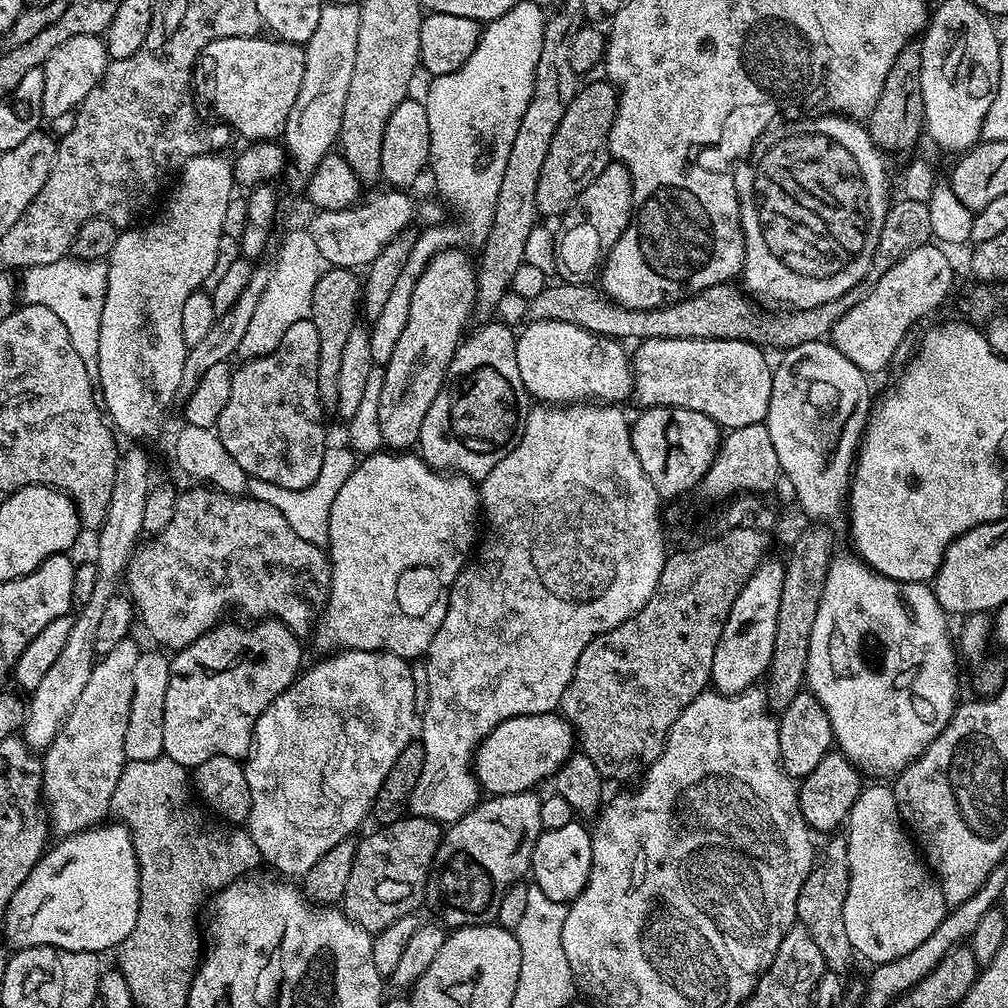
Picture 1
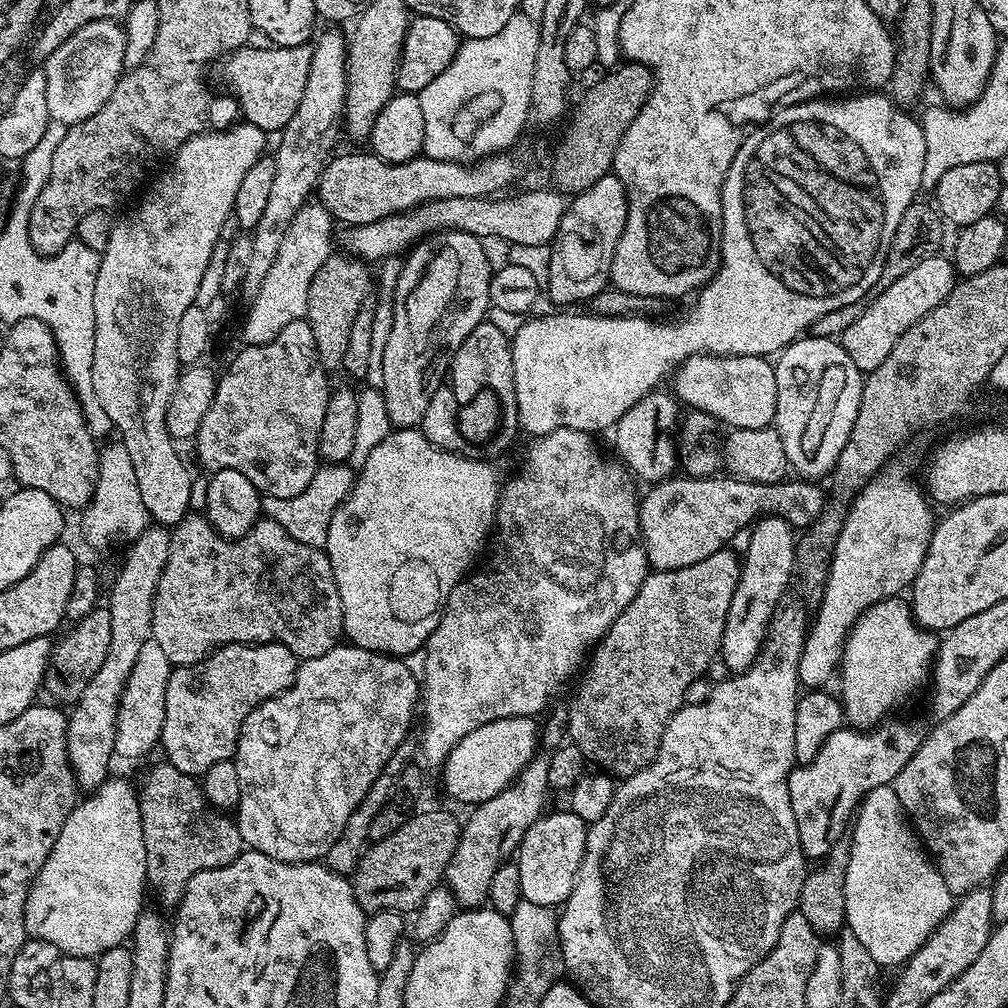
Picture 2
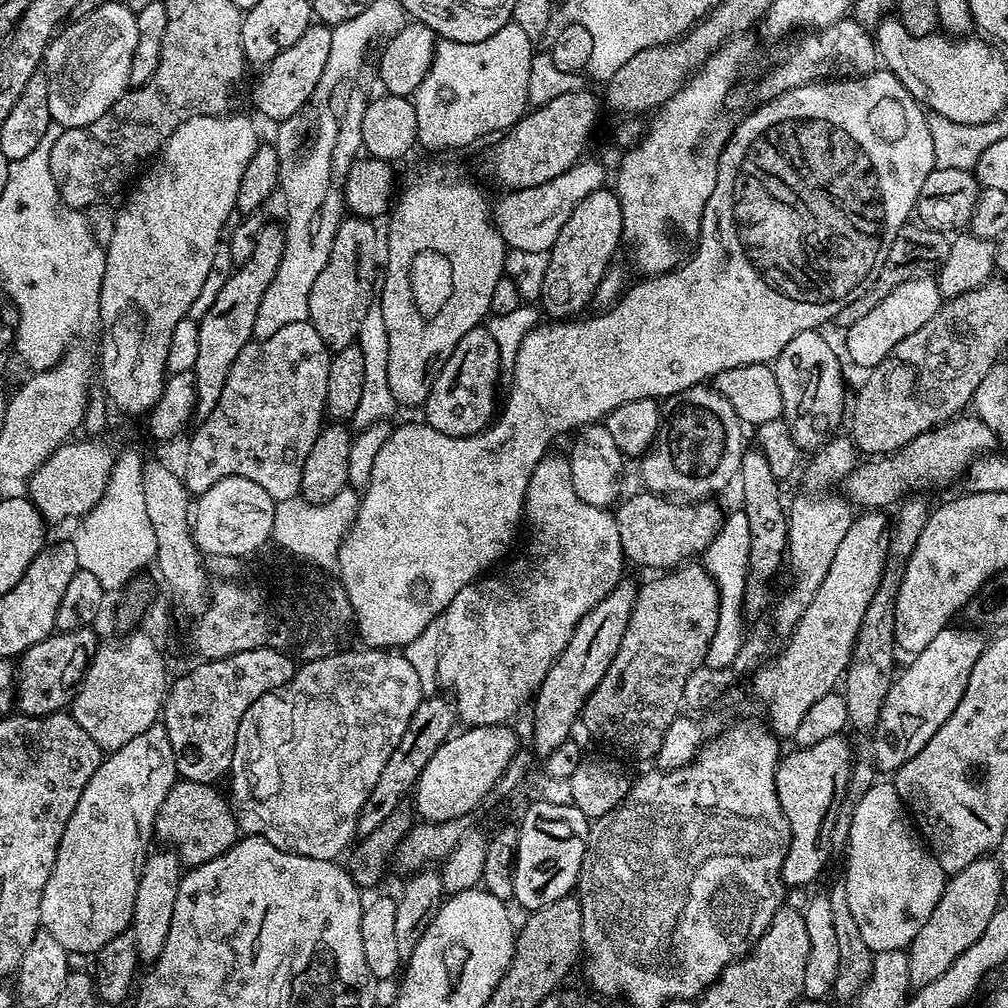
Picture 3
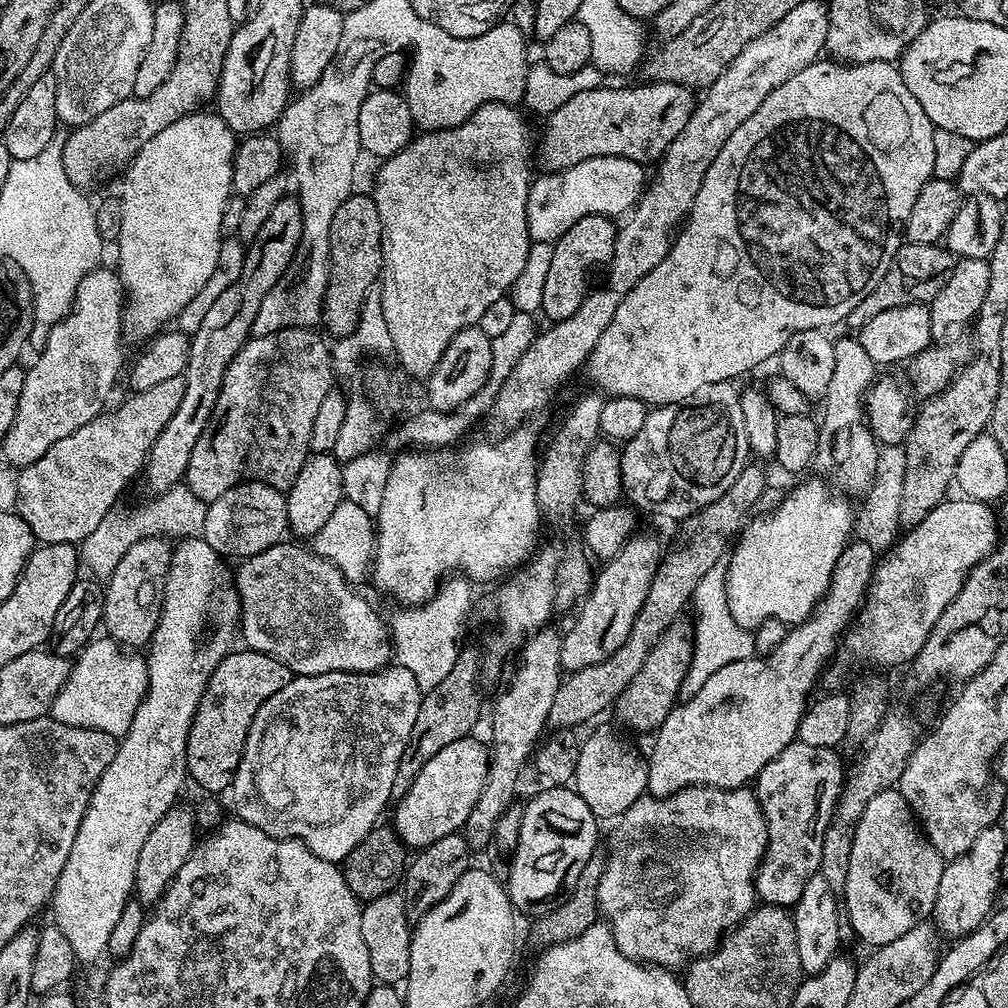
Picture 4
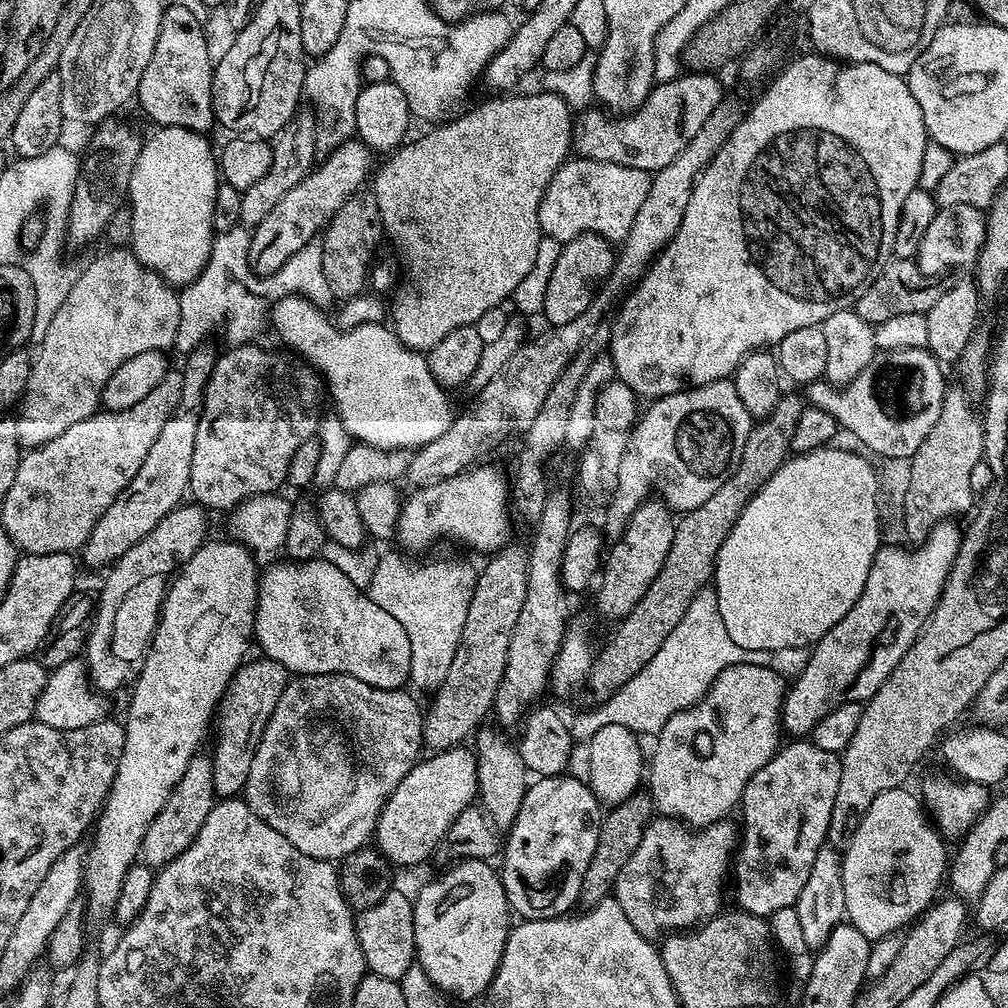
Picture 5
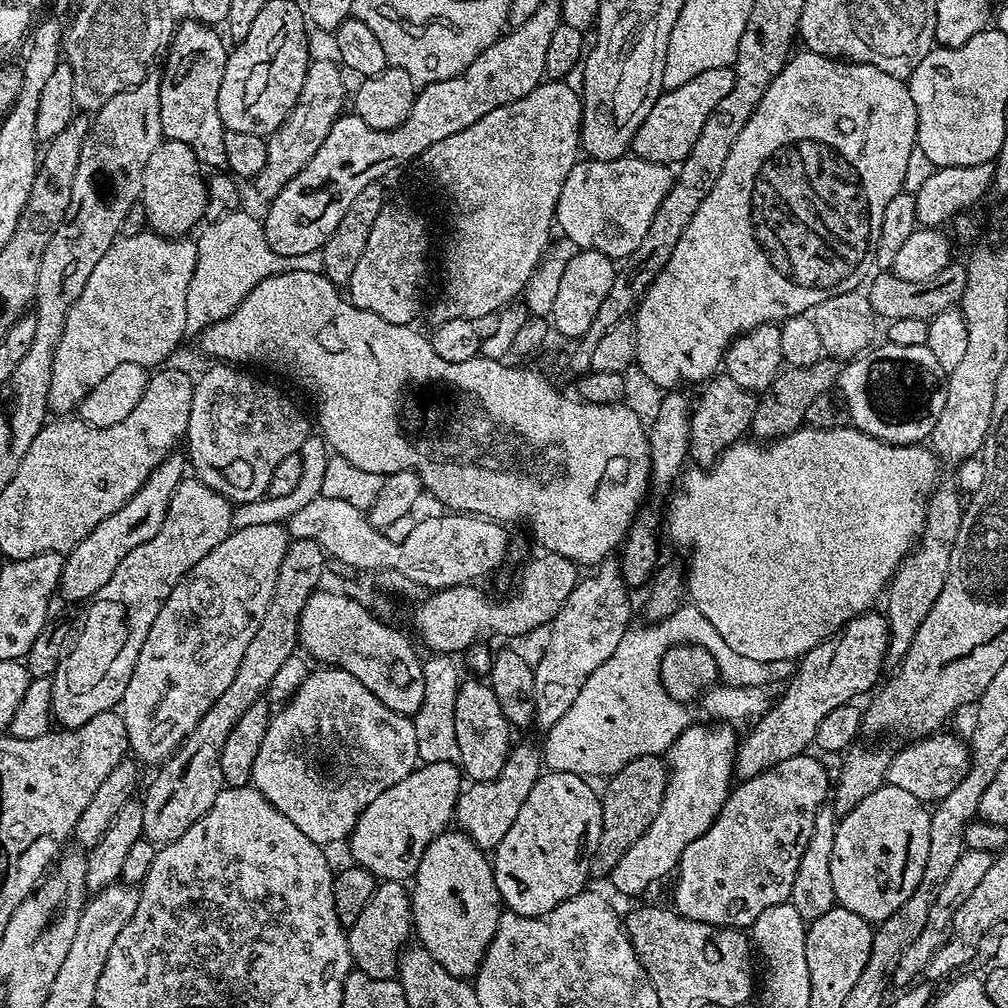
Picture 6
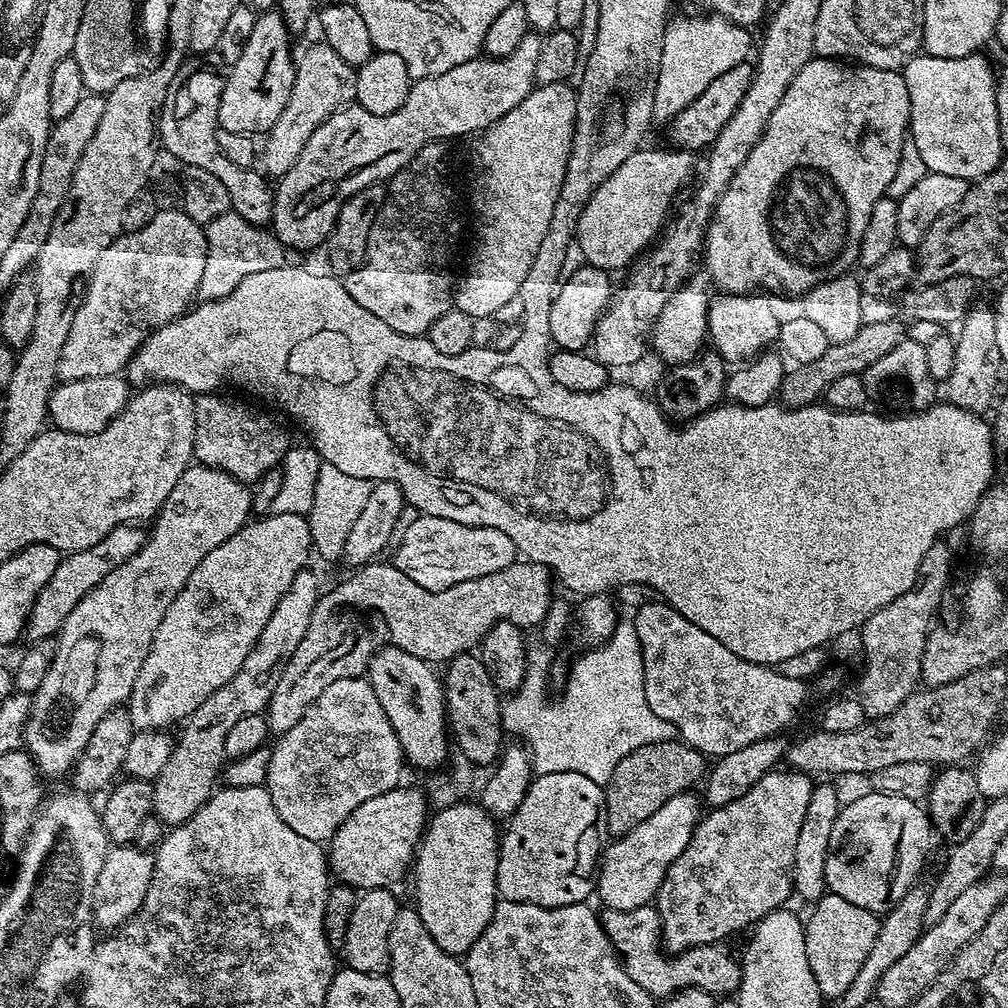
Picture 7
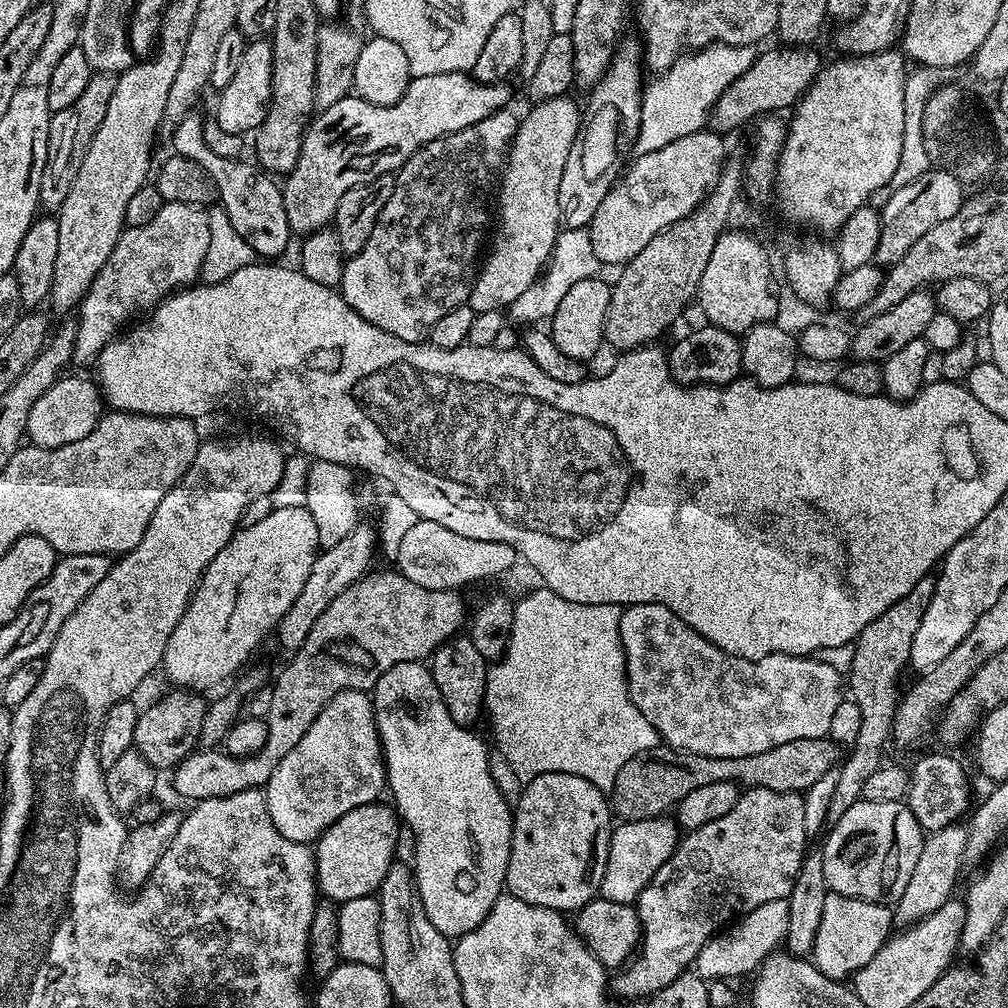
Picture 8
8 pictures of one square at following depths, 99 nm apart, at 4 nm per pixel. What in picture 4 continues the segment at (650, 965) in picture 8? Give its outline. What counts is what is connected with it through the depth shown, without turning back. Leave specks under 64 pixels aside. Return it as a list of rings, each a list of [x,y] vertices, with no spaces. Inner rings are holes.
[[[793,742],[778,754],[755,778],[754,791],[768,827],[768,849],[756,871],[756,894],[763,903],[795,906],[806,890],[806,882],[817,875],[822,862],[822,838],[832,817],[834,806],[840,797],[840,789],[846,779],[846,764],[840,761],[841,753],[835,748],[806,746]]]

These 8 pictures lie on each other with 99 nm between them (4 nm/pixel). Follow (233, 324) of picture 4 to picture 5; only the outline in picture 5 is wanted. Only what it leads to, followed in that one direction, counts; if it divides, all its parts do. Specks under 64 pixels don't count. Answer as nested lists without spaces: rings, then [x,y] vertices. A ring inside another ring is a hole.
[[[353,138],[340,144],[332,153],[325,155],[308,173],[307,178],[298,182],[298,186],[294,186],[294,190],[290,190],[286,194],[286,198],[282,198],[282,202],[278,202],[278,206],[274,206],[274,210],[270,210],[270,214],[266,214],[266,218],[262,218],[260,224],[251,229],[249,261],[257,276],[273,276],[286,261],[294,258],[294,254],[298,254],[298,250],[302,250],[302,246],[306,246],[311,240],[317,239],[323,233],[334,218],[336,211],[346,203],[348,197],[353,192],[361,191],[365,187],[374,168],[372,159],[374,159],[372,149],[368,148],[359,138]],[[201,346],[187,353],[188,360],[182,365],[182,398],[170,414],[166,426],[162,426],[162,434],[150,446],[150,454],[146,454],[146,462],[142,462],[142,470],[130,478],[126,490],[110,502],[106,514],[98,518],[90,538],[84,543],[82,555],[92,568],[104,568],[116,563],[130,546],[142,542],[166,514],[180,507],[188,492],[190,478],[190,462],[194,458],[194,438],[198,438],[198,422],[204,409],[206,386],[210,382],[210,374],[216,365],[217,353],[211,352],[208,346]]]

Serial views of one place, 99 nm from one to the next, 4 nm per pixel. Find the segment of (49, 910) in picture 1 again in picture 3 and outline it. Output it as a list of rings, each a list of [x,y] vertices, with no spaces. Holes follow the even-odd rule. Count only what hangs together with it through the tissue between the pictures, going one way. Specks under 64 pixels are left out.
[[[157,722],[154,726],[150,726],[150,730],[142,730],[142,734],[138,734],[138,738],[130,738],[130,742],[126,742],[126,746],[122,746],[117,752],[107,753],[101,759],[98,770],[94,770],[90,782],[86,782],[86,786],[82,790],[82,798],[78,798],[78,806],[74,806],[74,814],[70,814],[70,818],[66,822],[66,830],[62,830],[62,842],[58,842],[58,854],[54,858],[54,870],[50,870],[46,890],[42,890],[42,906],[40,907],[41,929],[54,934],[54,939],[62,942],[62,946],[69,954],[76,954],[76,952],[94,954],[99,948],[106,946],[106,942],[110,942],[110,938],[129,931],[134,914],[134,893],[138,891],[140,868],[144,864],[146,855],[144,831],[147,828],[148,831],[155,829],[158,810],[162,806],[162,802],[166,802],[166,794],[170,794],[170,790],[175,786],[177,779],[178,773],[174,762],[174,750],[170,746],[170,738],[166,734],[163,723]]]

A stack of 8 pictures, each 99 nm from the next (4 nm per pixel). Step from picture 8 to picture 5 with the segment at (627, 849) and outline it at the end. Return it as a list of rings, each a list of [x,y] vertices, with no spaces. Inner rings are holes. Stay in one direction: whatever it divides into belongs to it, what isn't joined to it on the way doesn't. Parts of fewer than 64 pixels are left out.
[[[767,663],[732,664],[718,674],[718,678],[708,687],[708,693],[702,697],[699,704],[695,704],[686,710],[682,710],[678,714],[674,714],[666,722],[666,726],[662,726],[662,730],[655,733],[656,753],[653,754],[652,761],[649,759],[646,764],[646,791],[648,795],[652,797],[655,811],[659,813],[661,817],[678,820],[681,824],[691,826],[696,830],[725,819],[725,817],[729,815],[728,811],[730,811],[732,807],[735,809],[737,805],[739,805],[740,799],[744,796],[746,786],[750,782],[750,778],[754,778],[754,774],[758,774],[758,770],[762,770],[762,766],[766,766],[766,762],[770,762],[772,757],[776,755],[782,744],[782,739],[780,740],[780,736],[782,737],[780,706],[784,702],[786,680],[784,684],[783,678],[780,677],[774,669],[768,667],[769,665]]]

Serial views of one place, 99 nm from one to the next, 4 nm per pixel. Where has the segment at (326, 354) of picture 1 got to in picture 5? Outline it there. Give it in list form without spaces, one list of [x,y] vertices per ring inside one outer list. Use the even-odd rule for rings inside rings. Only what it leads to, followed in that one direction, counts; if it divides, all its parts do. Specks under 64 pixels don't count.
[[[371,190],[353,192],[344,205],[334,214],[322,233],[322,266],[326,270],[326,282],[337,301],[349,301],[361,295],[370,280],[370,269],[377,259],[380,236],[385,235],[382,214],[378,210],[376,196]]]

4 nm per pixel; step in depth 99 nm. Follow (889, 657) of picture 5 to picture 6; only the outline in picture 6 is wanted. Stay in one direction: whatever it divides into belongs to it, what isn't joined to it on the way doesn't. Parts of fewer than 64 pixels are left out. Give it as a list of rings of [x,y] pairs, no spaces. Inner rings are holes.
[[[876,610],[864,612],[844,625],[837,640],[829,638],[811,648],[800,657],[791,680],[783,685],[780,701],[777,704],[775,701],[774,706],[747,729],[748,737],[739,741],[735,775],[740,780],[749,780],[778,766],[778,762],[786,762],[786,758],[805,755],[816,739],[818,722],[822,722],[830,710],[851,704],[860,698],[856,696],[871,693],[877,687],[881,679],[880,663],[885,663],[887,655],[888,622]]]

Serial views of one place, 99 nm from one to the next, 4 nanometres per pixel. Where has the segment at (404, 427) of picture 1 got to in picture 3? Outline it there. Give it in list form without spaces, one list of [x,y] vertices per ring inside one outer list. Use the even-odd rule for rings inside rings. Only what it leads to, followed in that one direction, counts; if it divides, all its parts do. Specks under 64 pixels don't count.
[[[424,160],[421,162],[417,168],[412,168],[409,170],[405,176],[402,176],[402,183],[398,188],[398,195],[395,197],[394,203],[390,209],[390,217],[392,216],[392,221],[388,224],[388,265],[383,265],[382,268],[382,283],[378,288],[378,299],[382,308],[382,317],[383,321],[386,324],[386,336],[389,339],[389,365],[387,367],[387,374],[389,375],[389,388],[393,391],[393,397],[396,399],[397,405],[403,406],[403,404],[416,404],[416,406],[423,405],[424,399],[428,397],[430,394],[430,390],[434,386],[434,382],[438,378],[438,374],[442,370],[442,366],[446,366],[446,362],[450,358],[450,354],[454,354],[454,346],[458,346],[458,342],[462,342],[462,338],[466,334],[470,334],[470,330],[474,330],[475,328],[481,327],[485,323],[486,317],[489,313],[492,312],[492,299],[494,298],[494,286],[498,286],[498,282],[500,280],[505,279],[505,271],[504,271],[504,257],[506,253],[506,245],[504,239],[502,238],[502,234],[497,230],[494,220],[494,212],[490,207],[490,200],[488,204],[488,196],[483,192],[482,189],[479,188],[478,185],[472,181],[472,176],[467,172],[466,169],[463,168],[462,165],[459,164],[456,160]]]

